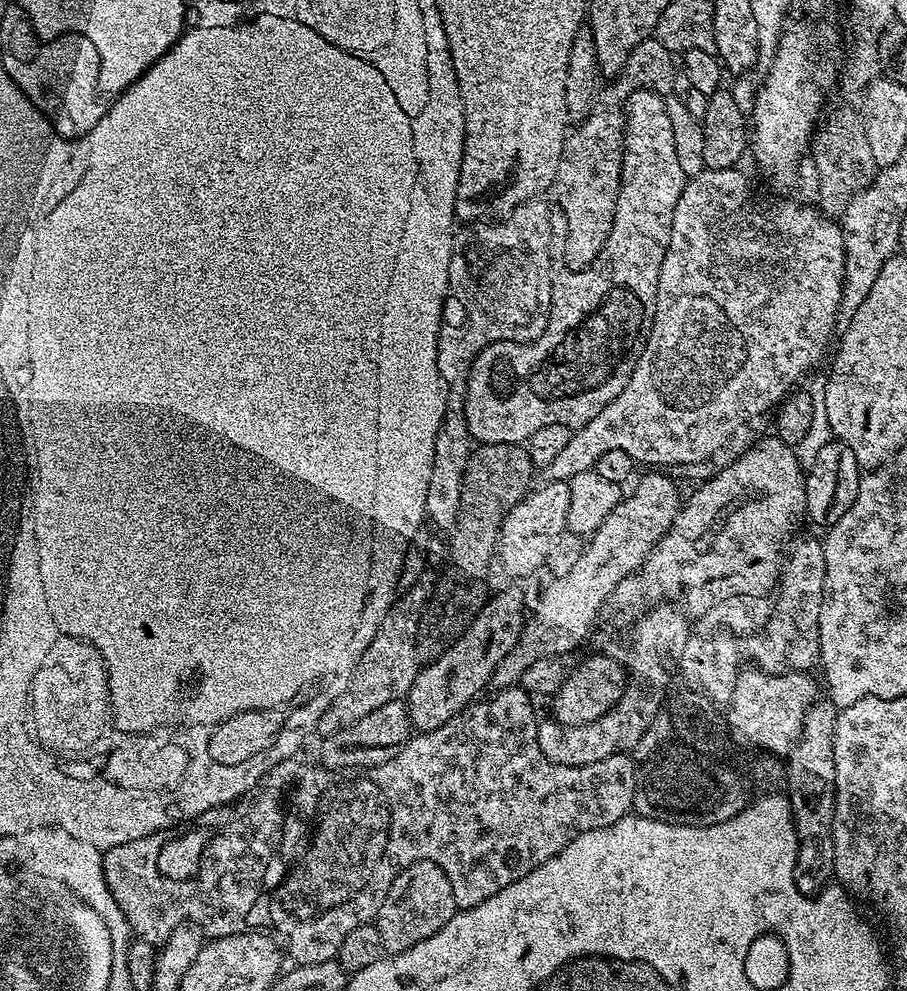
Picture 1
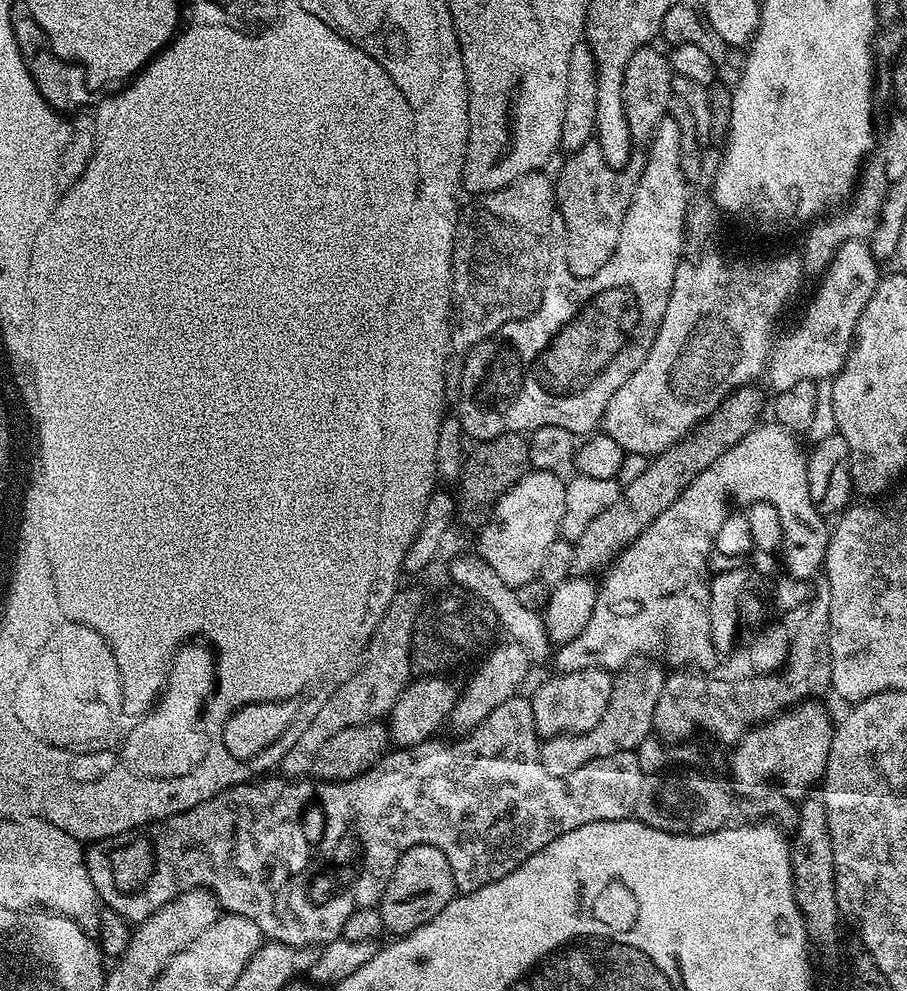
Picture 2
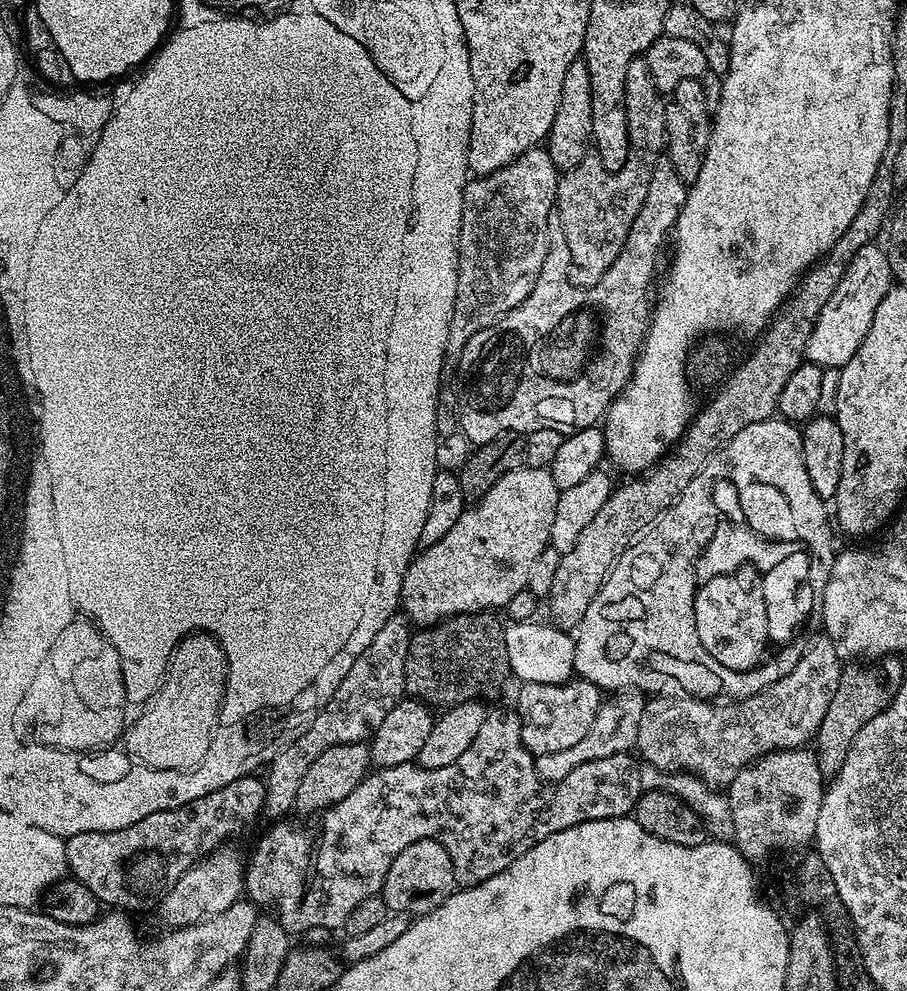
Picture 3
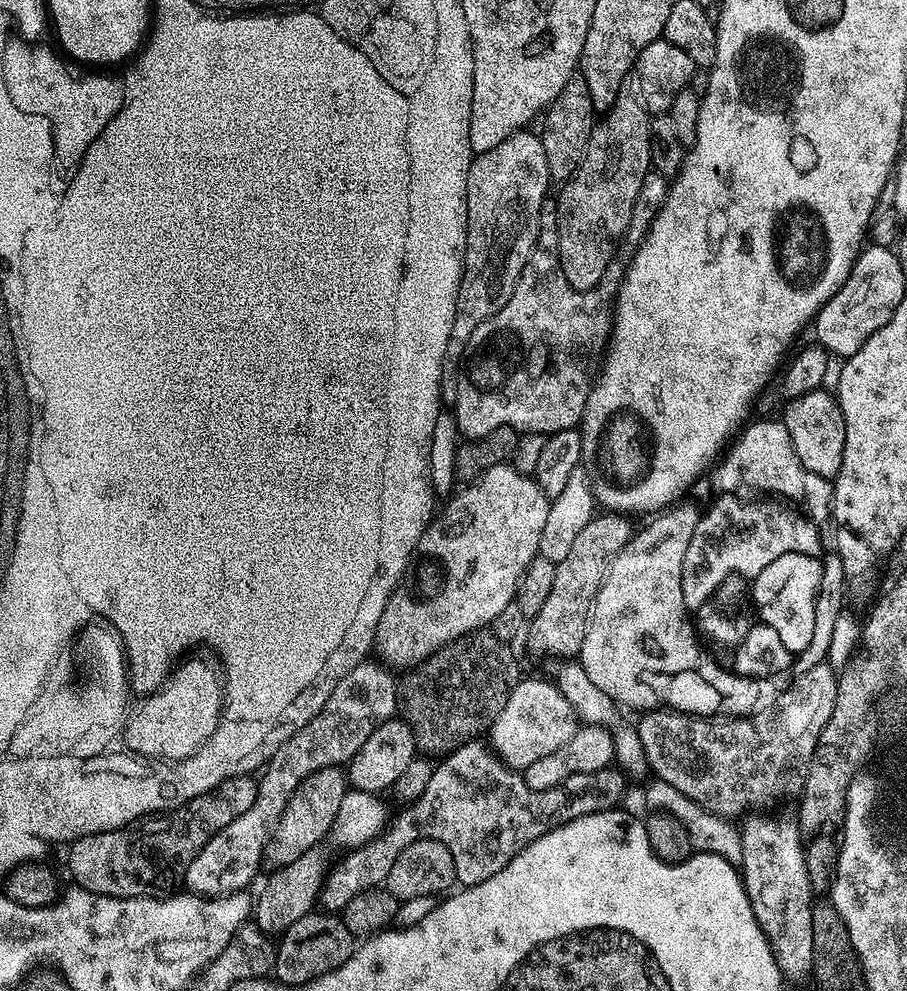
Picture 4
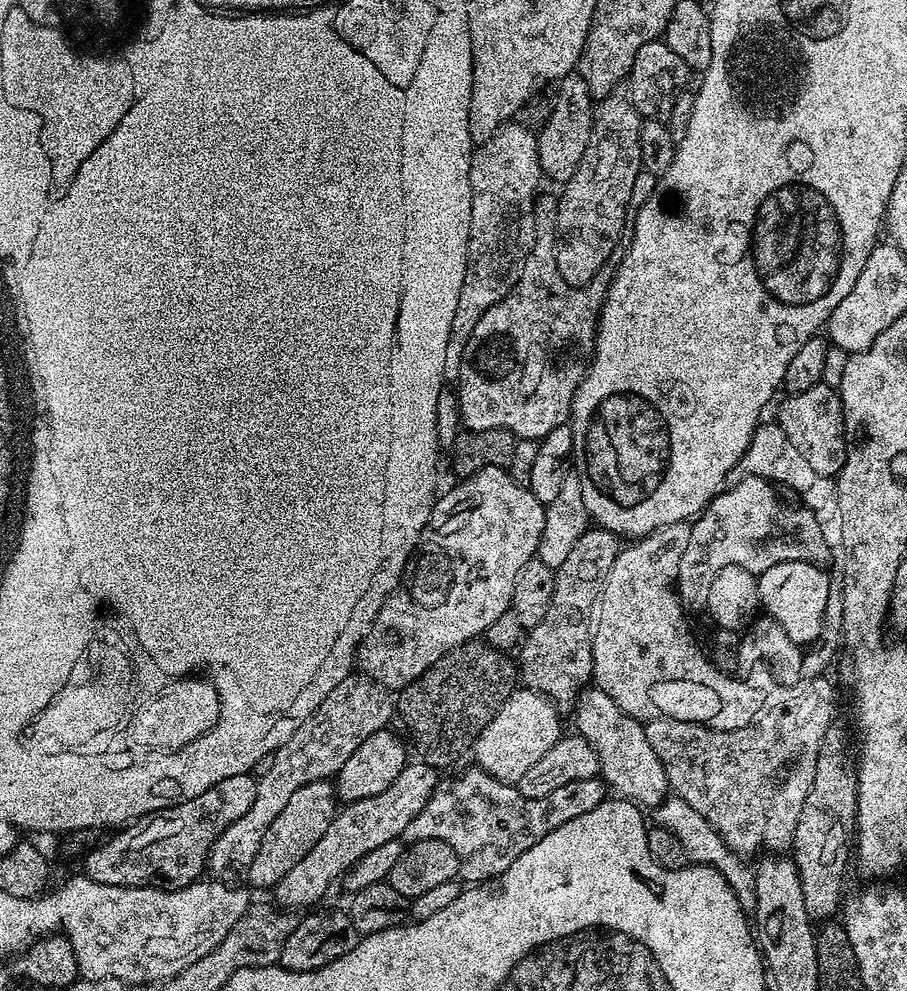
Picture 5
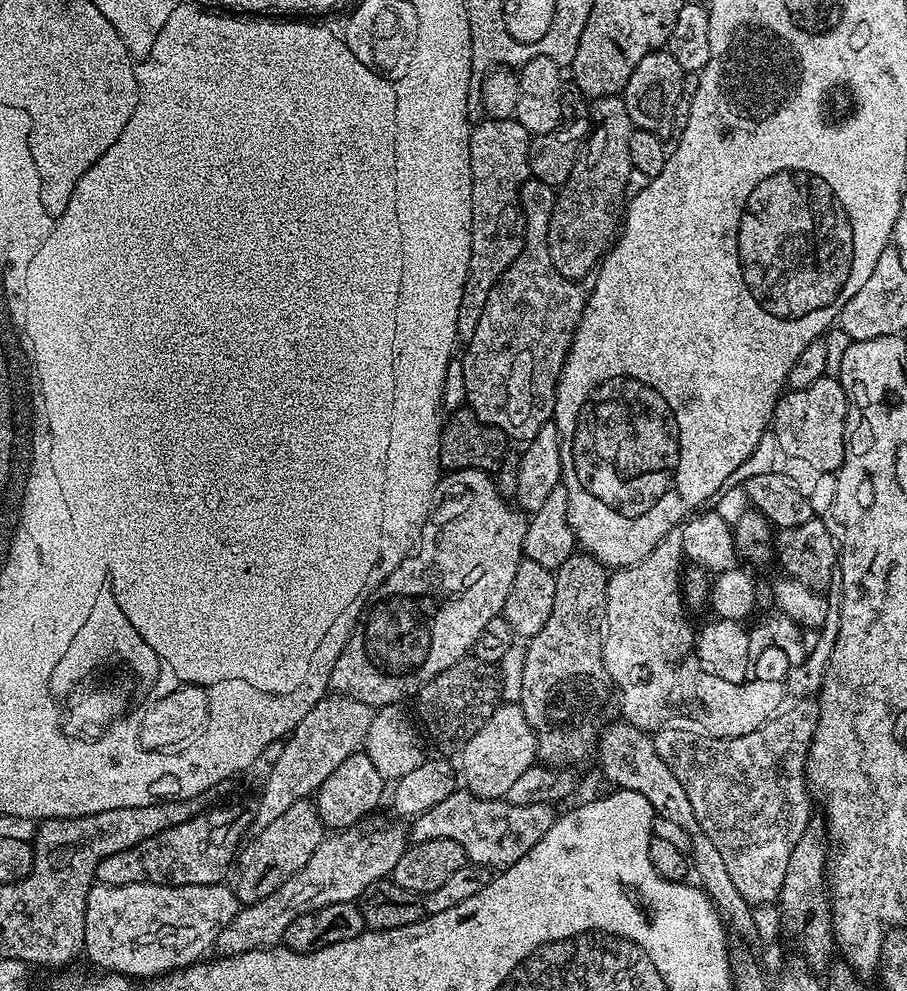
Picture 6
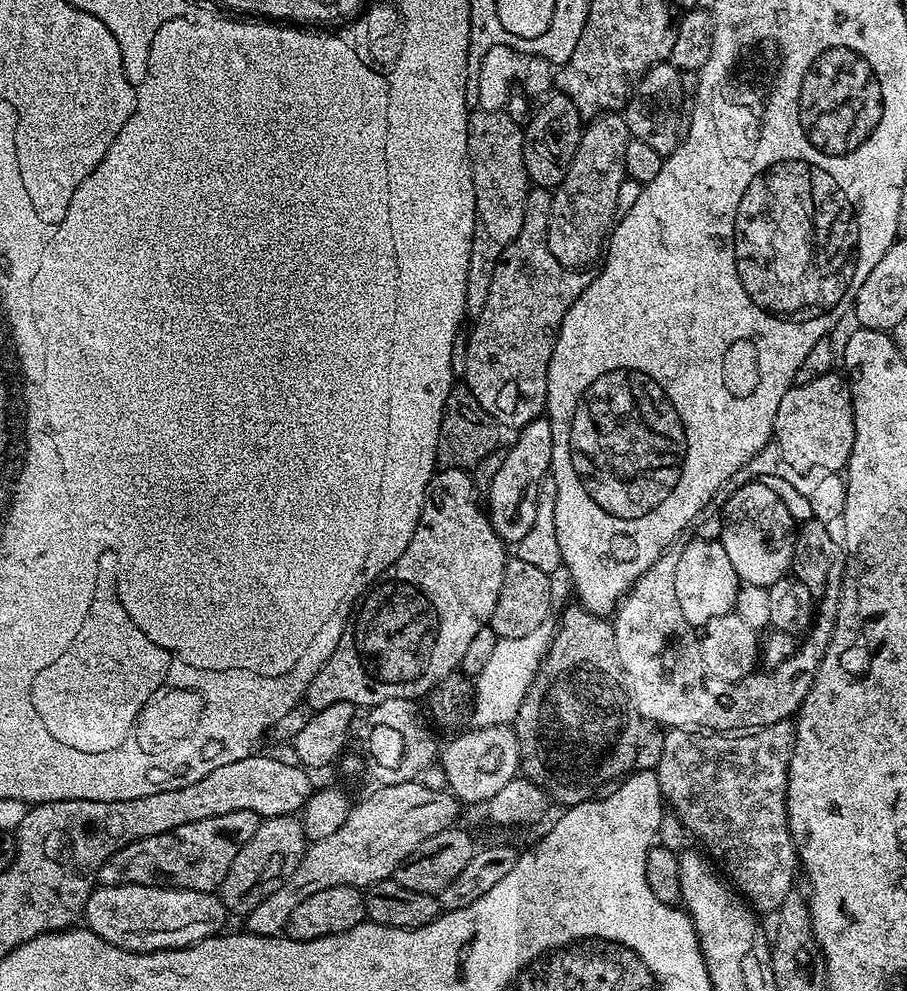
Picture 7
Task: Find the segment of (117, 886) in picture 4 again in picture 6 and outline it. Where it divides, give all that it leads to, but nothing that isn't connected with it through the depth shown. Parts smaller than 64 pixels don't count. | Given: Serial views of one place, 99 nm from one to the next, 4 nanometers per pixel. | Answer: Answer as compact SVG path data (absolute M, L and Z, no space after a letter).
M251 799L240 800L229 808L216 808L213 812L201 811L199 816L193 816L191 820L162 830L118 854L110 854L96 867L96 880L110 886L219 884L227 872L229 875L238 845L245 839L244 831L247 833L251 829L255 816L256 805Z

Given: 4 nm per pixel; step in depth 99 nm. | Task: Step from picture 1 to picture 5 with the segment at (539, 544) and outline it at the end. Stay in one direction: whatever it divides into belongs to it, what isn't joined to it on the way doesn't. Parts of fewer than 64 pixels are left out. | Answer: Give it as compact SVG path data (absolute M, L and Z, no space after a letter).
M486 466L472 476L463 477L456 483L460 484L454 485L445 496L443 493L437 499L436 505L432 507L428 524L424 527L424 533L422 533L419 542L416 544L416 551L413 552L396 591L391 592L386 598L386 602L378 610L370 630L364 635L364 641L360 644L358 664L359 667L364 667L361 668L363 675L375 680L378 684L383 684L389 690L404 688L410 682L417 680L430 665L438 662L438 658L442 658L450 650L454 650L458 645L464 644L468 640L483 637L484 632L490 626L490 622L494 622L500 615L511 609L514 578L518 578L518 570L522 570L522 566L526 566L526 562L530 562L535 557L536 547L542 538L544 509L546 506L542 502L538 502L538 498L534 498L534 494L527 486L514 482L514 478L509 474L507 467Z

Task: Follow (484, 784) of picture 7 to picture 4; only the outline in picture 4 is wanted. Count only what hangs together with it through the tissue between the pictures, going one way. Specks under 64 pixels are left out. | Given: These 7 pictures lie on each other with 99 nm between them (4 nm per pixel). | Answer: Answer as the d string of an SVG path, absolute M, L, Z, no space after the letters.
M521 678L510 690L510 698L506 698L506 706L502 706L502 714L494 718L490 729L491 745L496 754L509 768L522 770L538 758L546 758L546 754L554 754L554 750L562 750L570 738L582 727L575 708L563 697L551 679L528 680Z

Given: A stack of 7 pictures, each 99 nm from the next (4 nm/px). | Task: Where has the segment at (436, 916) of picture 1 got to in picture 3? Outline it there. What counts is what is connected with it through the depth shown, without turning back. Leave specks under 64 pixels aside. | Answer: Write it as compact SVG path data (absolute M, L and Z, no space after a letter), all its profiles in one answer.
M419 840L410 842L410 846L406 846L394 862L390 862L382 895L389 913L415 918L442 906L442 902L446 902L446 898L450 898L457 888L454 862L448 851L436 840Z

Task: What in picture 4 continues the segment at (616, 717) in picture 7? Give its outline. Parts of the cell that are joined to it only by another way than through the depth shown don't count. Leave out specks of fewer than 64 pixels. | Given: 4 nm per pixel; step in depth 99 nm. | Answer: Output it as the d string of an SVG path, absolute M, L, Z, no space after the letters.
M601 511L593 516L590 522L586 522L586 527L576 535L566 558L562 558L562 562L556 564L554 587L550 589L550 595L542 605L542 610L538 610L538 614L531 617L530 620L530 637L532 636L533 642L542 651L558 654L560 658L572 658L579 653L582 642L586 638L588 616L592 613L592 604L596 600L598 590L604 584L614 558L618 558L620 551L630 543L634 535L634 527L632 528L632 524L628 520L631 519L619 512Z

